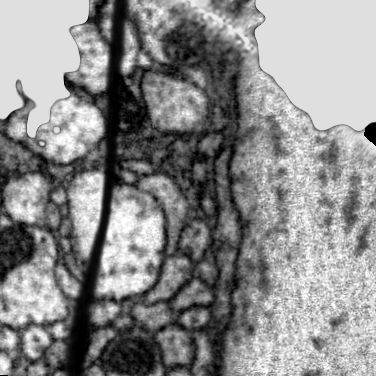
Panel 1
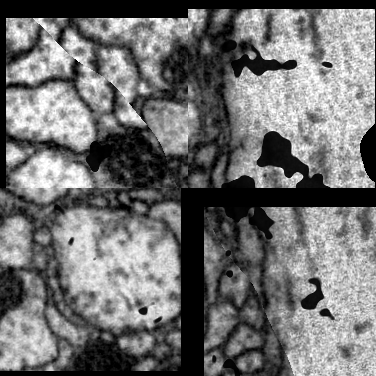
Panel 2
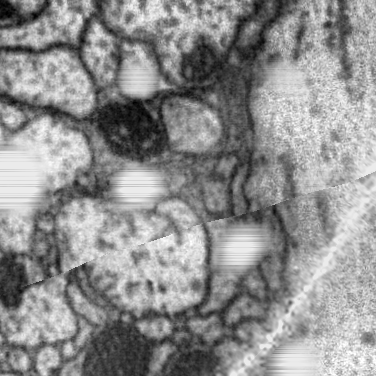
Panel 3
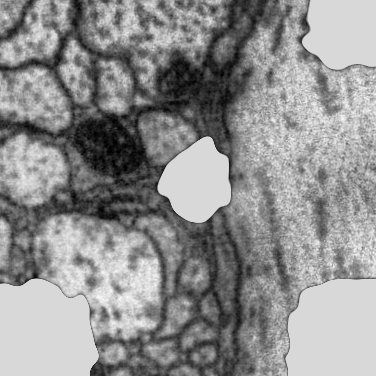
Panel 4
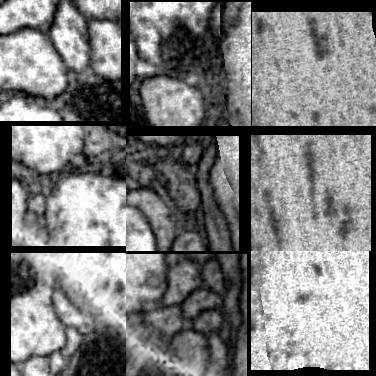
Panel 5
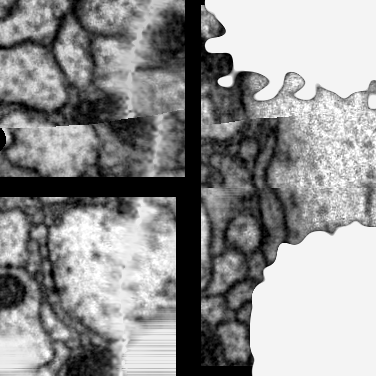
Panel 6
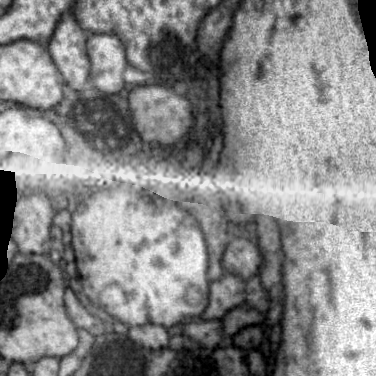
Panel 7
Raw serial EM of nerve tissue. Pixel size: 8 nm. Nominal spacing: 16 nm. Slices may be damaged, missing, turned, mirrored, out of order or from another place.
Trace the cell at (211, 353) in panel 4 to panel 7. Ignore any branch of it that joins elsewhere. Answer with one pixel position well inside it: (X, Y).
(250, 338)

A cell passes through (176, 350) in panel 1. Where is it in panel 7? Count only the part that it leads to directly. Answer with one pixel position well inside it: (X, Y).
(231, 361)

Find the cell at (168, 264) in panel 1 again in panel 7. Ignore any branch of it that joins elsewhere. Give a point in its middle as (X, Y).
(228, 292)

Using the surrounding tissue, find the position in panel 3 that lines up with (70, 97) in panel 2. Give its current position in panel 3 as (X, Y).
(74, 65)

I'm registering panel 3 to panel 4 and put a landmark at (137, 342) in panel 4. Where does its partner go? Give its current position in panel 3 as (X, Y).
(182, 316)

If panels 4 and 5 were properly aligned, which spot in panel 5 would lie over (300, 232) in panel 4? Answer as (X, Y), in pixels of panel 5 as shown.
(289, 173)

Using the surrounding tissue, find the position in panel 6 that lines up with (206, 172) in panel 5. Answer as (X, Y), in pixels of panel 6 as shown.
(262, 170)

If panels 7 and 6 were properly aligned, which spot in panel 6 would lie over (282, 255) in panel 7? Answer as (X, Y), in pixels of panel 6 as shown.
(286, 231)

